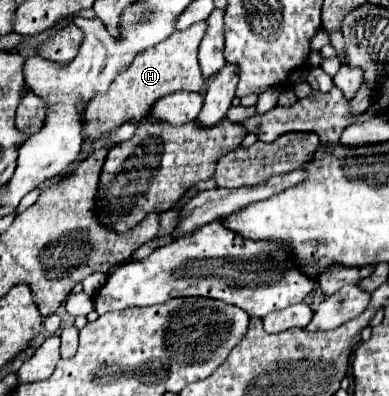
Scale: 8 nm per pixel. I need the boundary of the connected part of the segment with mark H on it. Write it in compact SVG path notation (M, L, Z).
M206 21L194 23L184 31L174 31L166 41L138 53L128 69L112 81L110 89L86 105L82 125L84 139L94 141L98 135L108 133L122 123L148 119L154 101L160 97L176 91L200 91L204 87L204 77L198 69L198 41L202 41L202 33L206 33Z

